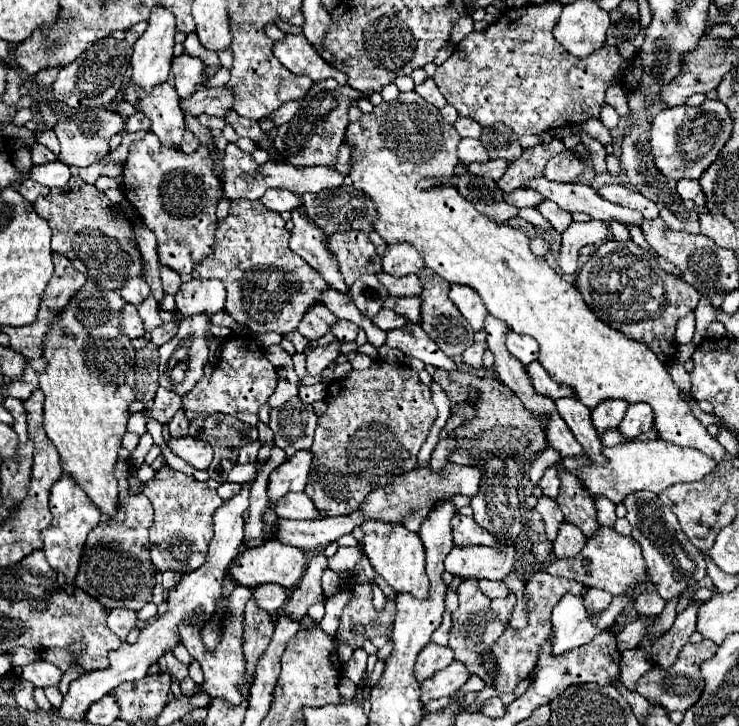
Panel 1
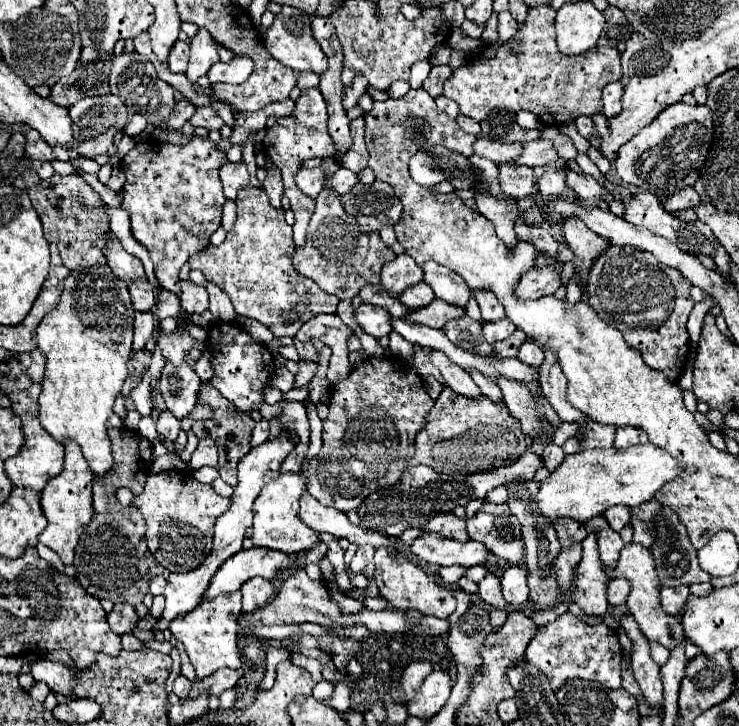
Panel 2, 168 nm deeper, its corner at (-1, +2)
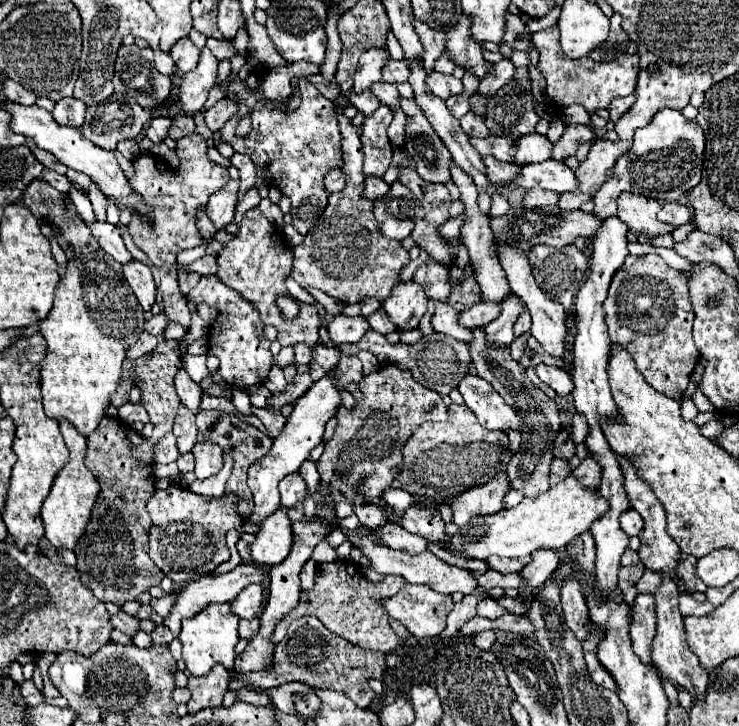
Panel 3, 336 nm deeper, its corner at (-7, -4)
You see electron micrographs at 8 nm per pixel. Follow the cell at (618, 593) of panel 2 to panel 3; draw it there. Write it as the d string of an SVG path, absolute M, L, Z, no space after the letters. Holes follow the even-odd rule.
M644 570L644 576L638 582L638 592L654 592L654 588L658 588L658 584L662 584L662 576L658 572Z

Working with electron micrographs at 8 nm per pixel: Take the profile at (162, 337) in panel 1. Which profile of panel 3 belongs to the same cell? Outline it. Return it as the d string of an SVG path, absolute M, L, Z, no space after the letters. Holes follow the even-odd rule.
M184 368L178 370L174 382L176 382L176 392L178 392L180 402L182 402L192 414L198 414L198 412L200 412L200 398L202 398L200 386L198 386L194 380L190 380L190 376L188 376L188 372L186 372Z

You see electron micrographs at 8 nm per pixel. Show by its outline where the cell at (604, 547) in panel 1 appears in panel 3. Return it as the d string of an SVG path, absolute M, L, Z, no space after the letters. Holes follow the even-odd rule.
M664 576L664 584L660 590L656 590L656 618L658 618L658 628L656 628L656 638L652 646L652 662L658 668L660 676L668 682L672 682L676 688L684 688L686 692L692 694L694 700L704 700L706 698L706 686L708 686L708 672L700 668L698 658L694 652L690 652L686 644L686 634L684 634L684 624L682 624L682 614L678 610L678 588L676 584Z

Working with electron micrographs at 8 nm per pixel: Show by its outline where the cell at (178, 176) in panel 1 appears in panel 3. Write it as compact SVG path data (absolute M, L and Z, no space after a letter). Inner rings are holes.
M192 132L178 140L178 156L180 156L180 168L172 170L168 168L160 158L148 154L142 154L142 172L136 172L136 176L130 180L130 186L142 194L142 198L154 208L156 222L154 224L144 224L140 218L132 216L130 222L130 232L134 236L134 242L140 250L144 250L150 258L150 262L160 270L160 292L162 292L162 308L168 316L168 320L174 320L182 324L182 328L188 332L190 330L190 310L186 306L186 298L178 288L176 280L176 254L194 248L202 244L202 236L194 224L196 220L196 210L208 202L208 198L218 192L222 186L228 184L228 168L212 162L206 156L206 140Z

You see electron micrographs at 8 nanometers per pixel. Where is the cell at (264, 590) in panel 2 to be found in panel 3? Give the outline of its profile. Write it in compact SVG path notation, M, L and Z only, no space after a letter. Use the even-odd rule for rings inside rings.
M250 584L246 586L236 600L230 602L230 608L236 616L240 618L256 618L262 610L262 586L260 584Z

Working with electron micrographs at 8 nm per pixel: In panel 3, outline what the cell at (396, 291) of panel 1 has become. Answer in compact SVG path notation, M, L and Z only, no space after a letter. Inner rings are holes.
M436 302L436 312L432 316L432 328L440 334L448 334L456 340L464 340L464 342L470 342L474 336L472 336L472 330L468 328L462 328L458 324L458 316L460 312L454 310L450 304L446 302Z

